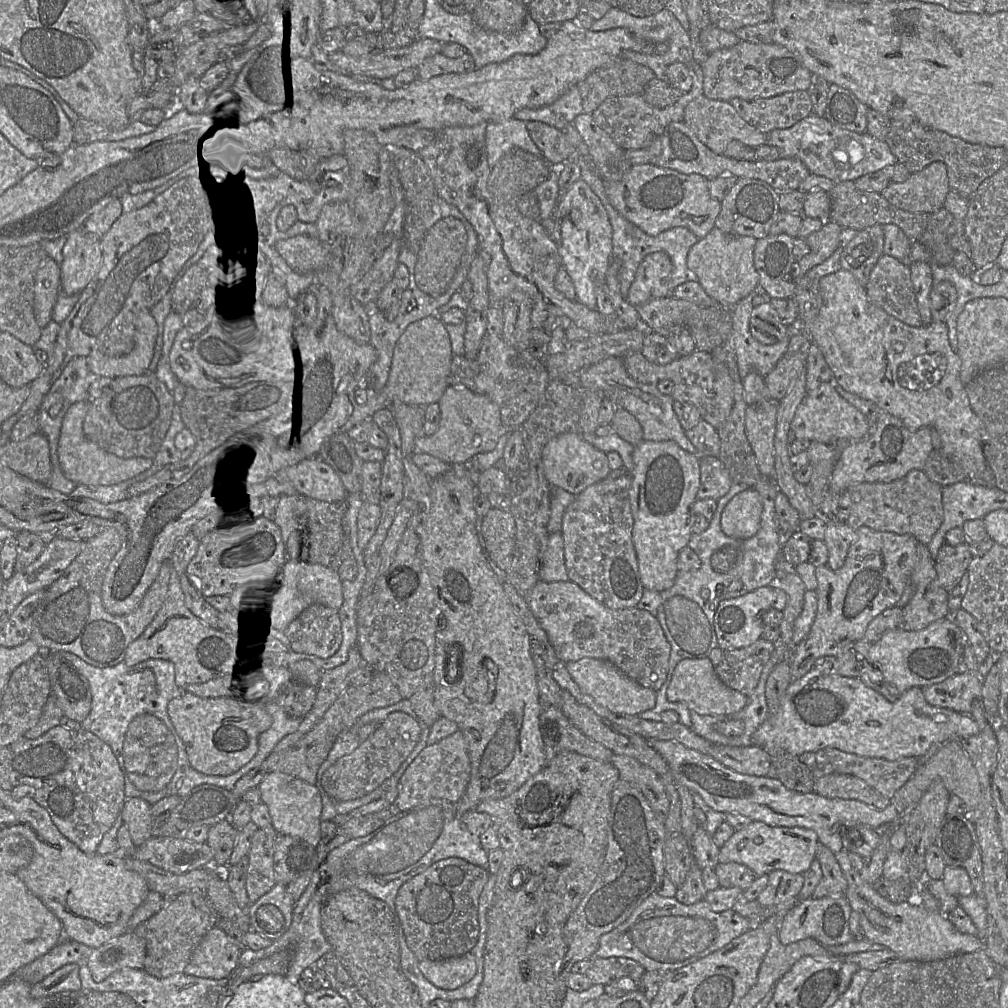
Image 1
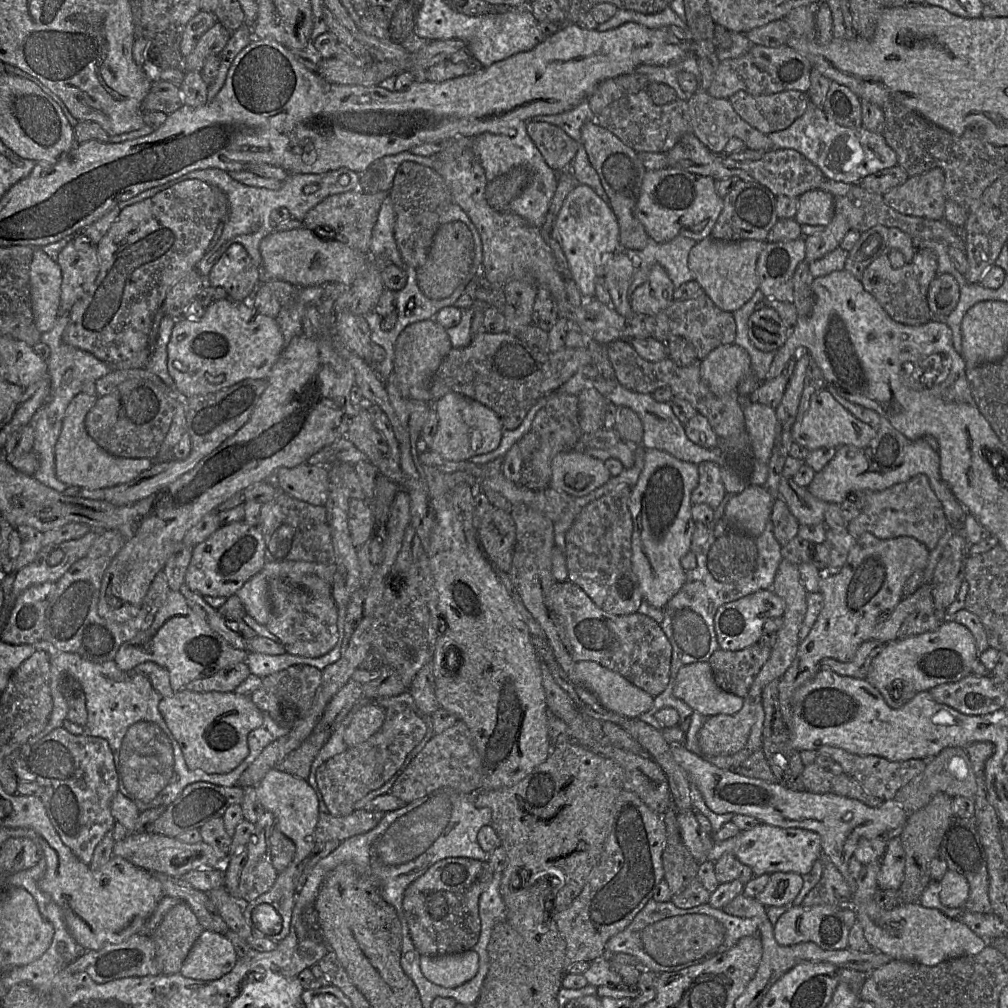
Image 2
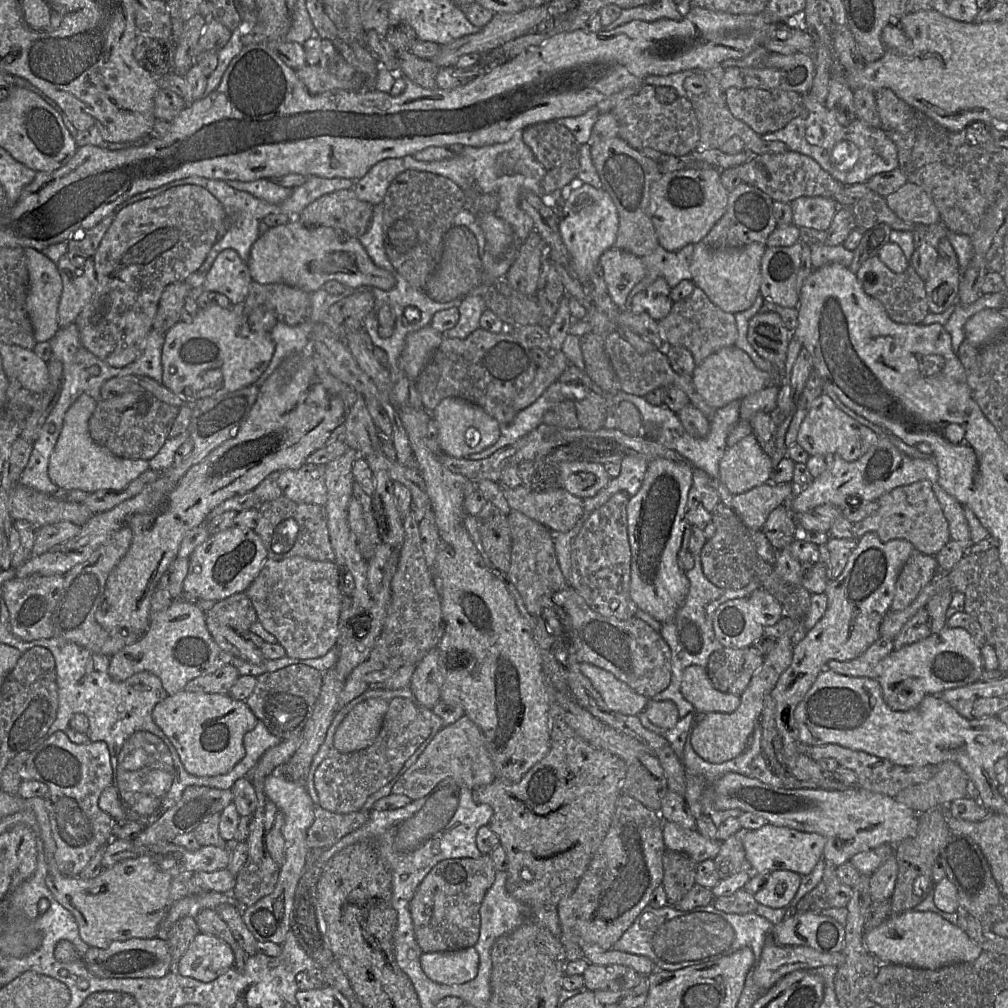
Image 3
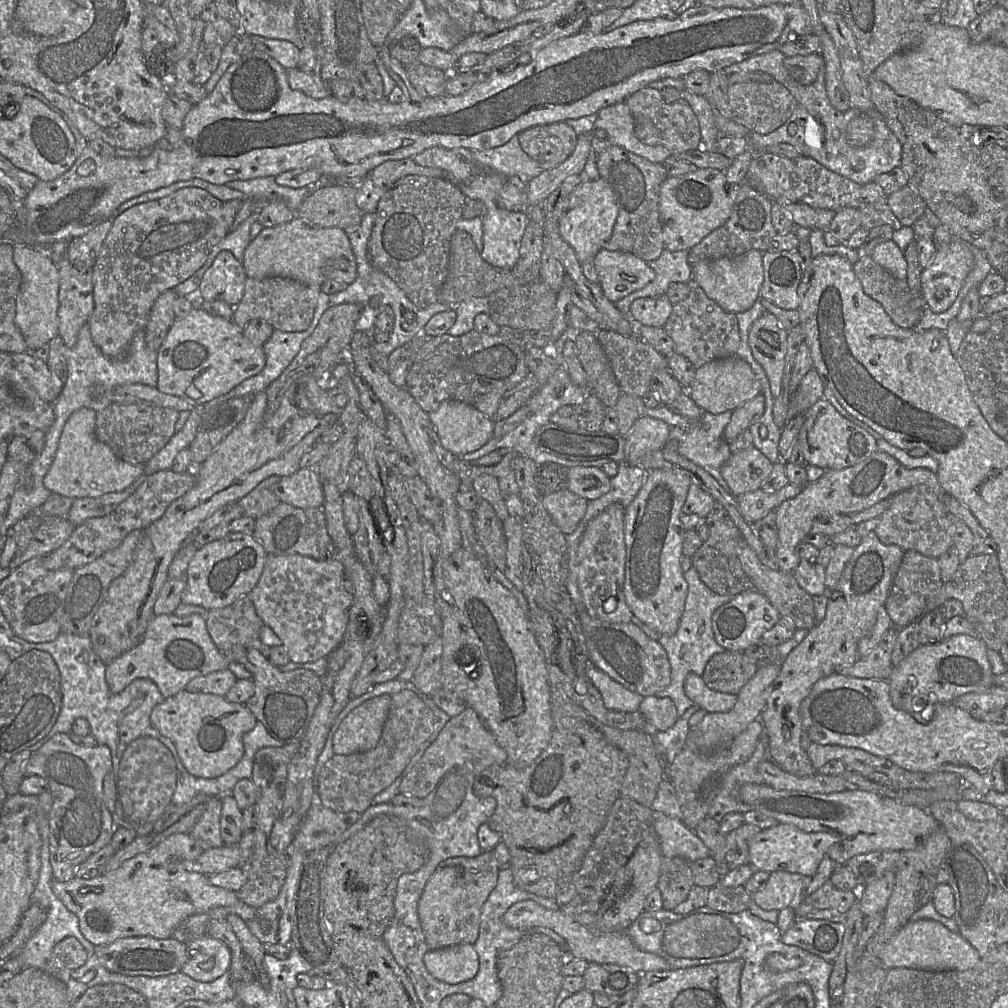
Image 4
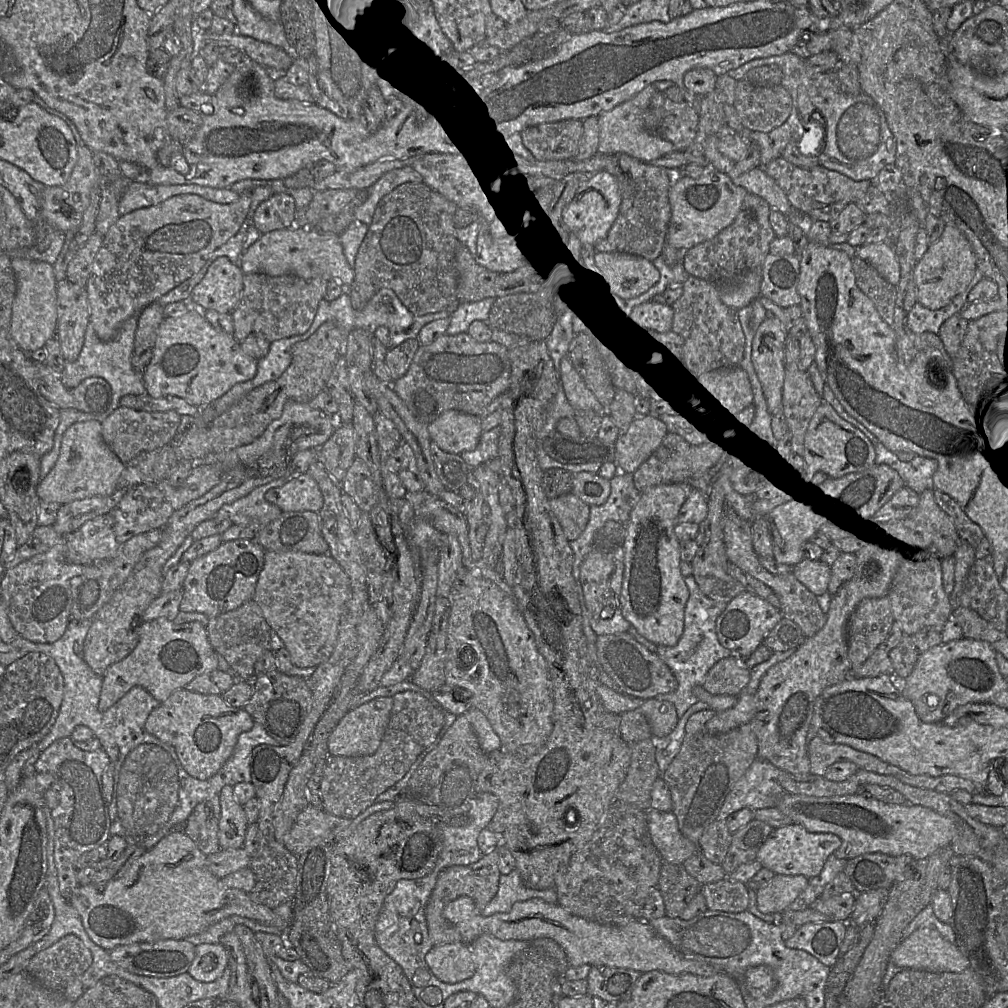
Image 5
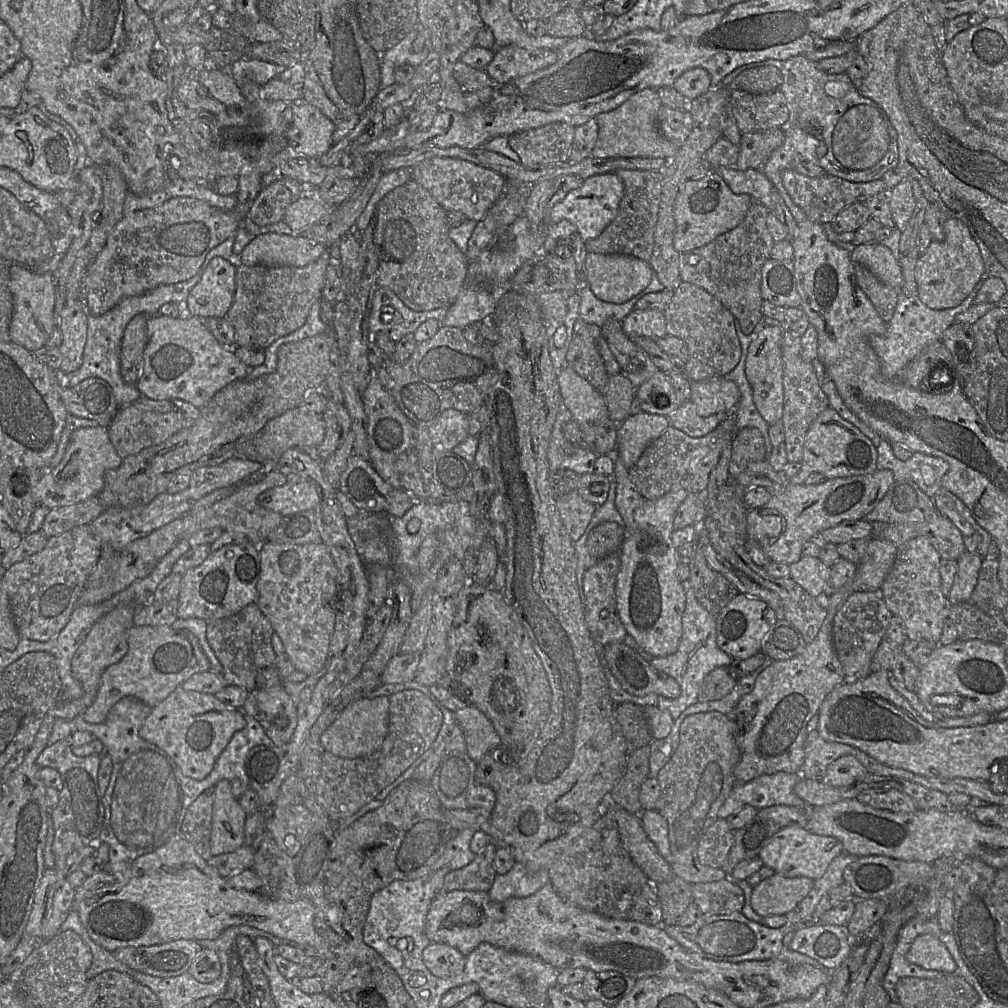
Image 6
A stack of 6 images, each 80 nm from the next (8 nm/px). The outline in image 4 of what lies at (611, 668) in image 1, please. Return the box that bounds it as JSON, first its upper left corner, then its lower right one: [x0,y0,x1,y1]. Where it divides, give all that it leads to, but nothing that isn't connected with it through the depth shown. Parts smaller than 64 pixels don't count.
[586,664,644,713]

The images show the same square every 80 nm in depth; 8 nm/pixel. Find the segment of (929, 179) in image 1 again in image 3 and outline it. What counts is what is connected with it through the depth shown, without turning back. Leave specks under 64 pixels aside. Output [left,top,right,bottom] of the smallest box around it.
[884,181,940,225]

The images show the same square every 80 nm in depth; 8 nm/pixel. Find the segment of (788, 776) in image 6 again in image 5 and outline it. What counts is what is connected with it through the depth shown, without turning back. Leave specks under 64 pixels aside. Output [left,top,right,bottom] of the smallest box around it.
[717,757,786,820]

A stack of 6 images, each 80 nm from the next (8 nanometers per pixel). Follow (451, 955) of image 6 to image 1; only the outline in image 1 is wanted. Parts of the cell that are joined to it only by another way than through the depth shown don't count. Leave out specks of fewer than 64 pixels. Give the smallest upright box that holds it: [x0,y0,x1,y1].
[419,953,476,990]

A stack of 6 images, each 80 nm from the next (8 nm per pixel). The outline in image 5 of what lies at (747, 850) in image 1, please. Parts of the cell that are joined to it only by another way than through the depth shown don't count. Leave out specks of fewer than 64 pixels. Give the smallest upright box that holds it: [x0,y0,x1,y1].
[646,809,841,876]

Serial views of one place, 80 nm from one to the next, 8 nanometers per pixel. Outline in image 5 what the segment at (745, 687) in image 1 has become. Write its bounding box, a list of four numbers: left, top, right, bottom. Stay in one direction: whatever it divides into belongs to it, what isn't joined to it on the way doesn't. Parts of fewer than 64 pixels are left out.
[703,655,750,696]

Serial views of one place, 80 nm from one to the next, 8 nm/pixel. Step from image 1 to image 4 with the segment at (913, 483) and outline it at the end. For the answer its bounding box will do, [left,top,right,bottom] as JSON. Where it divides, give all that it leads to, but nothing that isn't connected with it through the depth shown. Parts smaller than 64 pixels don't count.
[854,485,953,559]

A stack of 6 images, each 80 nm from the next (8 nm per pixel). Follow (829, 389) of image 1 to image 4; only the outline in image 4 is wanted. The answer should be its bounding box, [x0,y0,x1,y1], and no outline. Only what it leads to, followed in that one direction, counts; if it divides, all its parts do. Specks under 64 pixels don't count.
[798,397,878,470]

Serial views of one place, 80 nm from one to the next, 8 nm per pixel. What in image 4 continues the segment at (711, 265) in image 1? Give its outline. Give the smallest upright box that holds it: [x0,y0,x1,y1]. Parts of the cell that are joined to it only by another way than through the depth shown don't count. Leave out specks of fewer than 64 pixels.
[692,249,764,314]

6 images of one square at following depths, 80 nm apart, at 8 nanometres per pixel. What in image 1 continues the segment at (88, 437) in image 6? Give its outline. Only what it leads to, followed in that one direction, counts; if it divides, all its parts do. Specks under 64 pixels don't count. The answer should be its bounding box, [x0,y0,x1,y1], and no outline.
[58,399,153,485]

